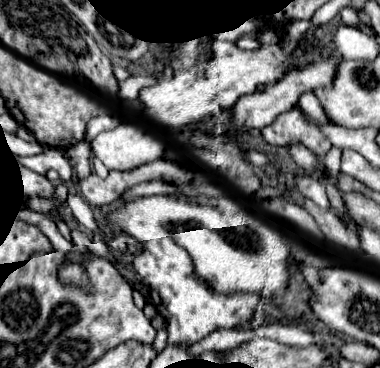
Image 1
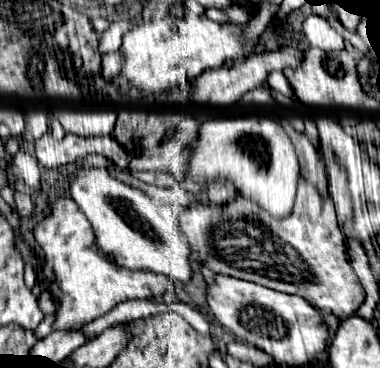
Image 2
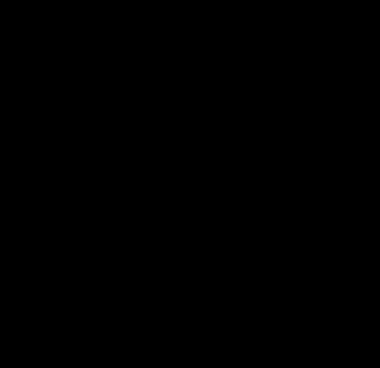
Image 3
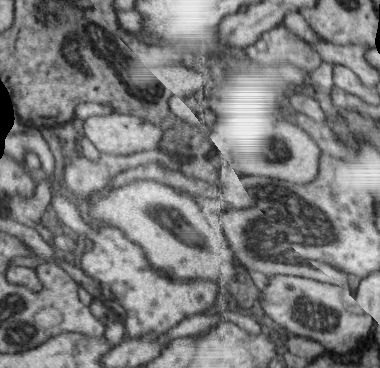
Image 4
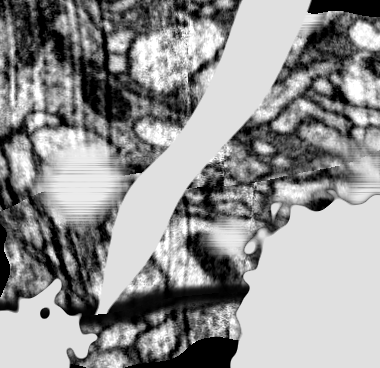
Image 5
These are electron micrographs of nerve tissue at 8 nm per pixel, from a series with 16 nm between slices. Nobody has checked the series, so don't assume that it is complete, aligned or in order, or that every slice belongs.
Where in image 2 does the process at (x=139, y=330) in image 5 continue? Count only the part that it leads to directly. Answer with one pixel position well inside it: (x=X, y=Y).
(x=61, y=343)

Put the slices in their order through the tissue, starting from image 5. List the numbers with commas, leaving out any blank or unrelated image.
5, 2, 1, 4

